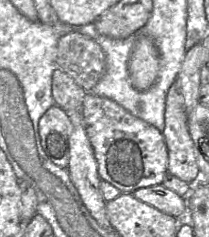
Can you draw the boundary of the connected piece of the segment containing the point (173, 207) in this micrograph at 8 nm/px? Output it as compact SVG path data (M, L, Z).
M163 184L139 188L133 192L133 195L140 201L177 219L184 218L188 212L186 197L178 195Z

